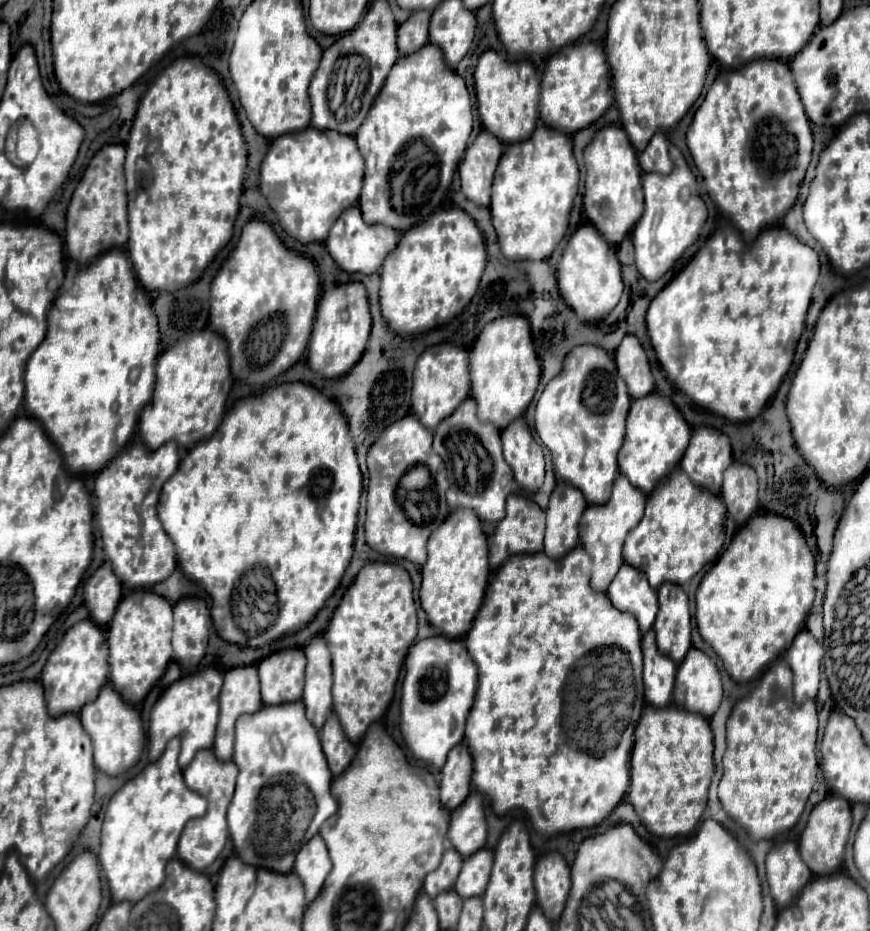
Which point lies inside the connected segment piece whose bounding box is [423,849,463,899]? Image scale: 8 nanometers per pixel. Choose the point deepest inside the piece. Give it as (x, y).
(443, 878)

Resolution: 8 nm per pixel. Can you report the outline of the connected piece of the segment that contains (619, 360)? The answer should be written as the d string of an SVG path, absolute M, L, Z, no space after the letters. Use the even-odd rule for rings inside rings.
M627 335L621 341L619 349L615 351L615 363L617 363L619 375L627 383L627 391L629 391L631 399L645 397L653 391L655 381L651 375L651 367L649 367L647 355L635 335Z

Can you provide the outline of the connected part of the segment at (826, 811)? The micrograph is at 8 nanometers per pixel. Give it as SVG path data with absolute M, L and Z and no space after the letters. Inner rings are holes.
M829 795L825 801L815 805L799 841L799 853L805 865L815 875L831 875L843 867L843 851L849 839L849 829L851 829L851 805L845 799Z

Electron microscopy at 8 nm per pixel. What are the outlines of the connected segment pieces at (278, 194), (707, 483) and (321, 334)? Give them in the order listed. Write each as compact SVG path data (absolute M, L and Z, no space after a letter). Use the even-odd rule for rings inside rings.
M305 129L303 133L287 133L287 137L277 137L261 163L259 191L267 199L269 207L275 211L283 231L303 245L325 243L329 229L339 219L339 215L353 207L361 193L363 181L363 157L357 149L353 137L339 137L339 133L319 133L317 129Z
M699 427L693 431L691 443L681 459L681 469L697 487L719 495L723 473L731 463L729 437L711 427Z
M361 283L337 285L325 291L319 301L313 333L309 339L307 365L327 379L343 377L361 359L369 339L369 329L371 329L371 313L367 305L367 293Z

